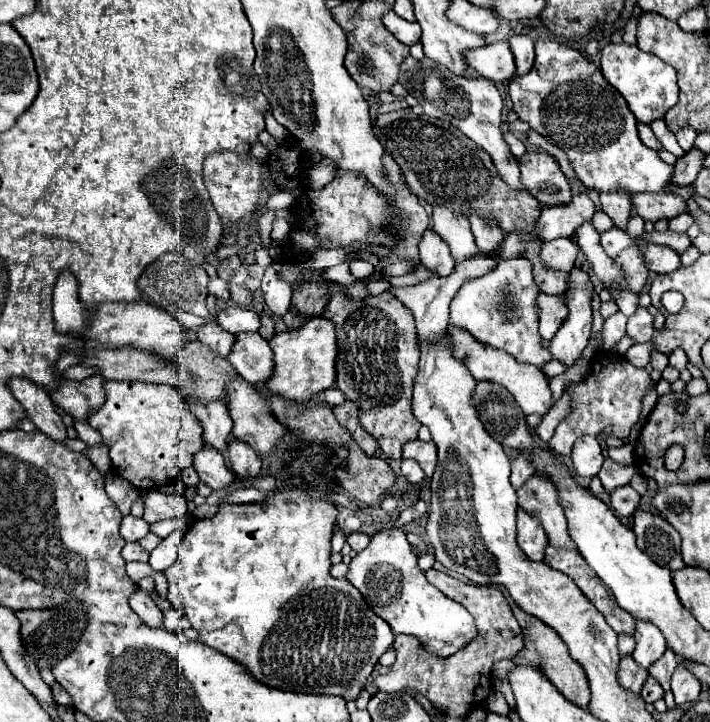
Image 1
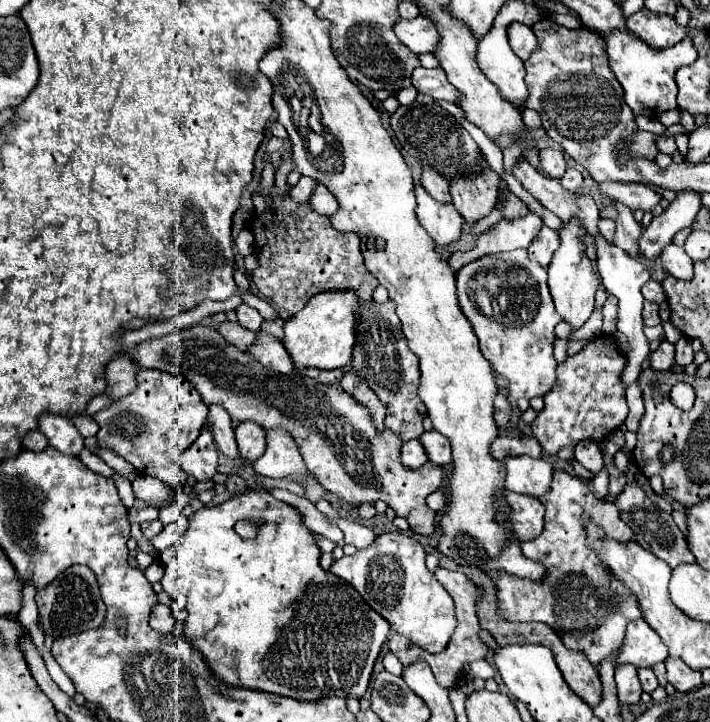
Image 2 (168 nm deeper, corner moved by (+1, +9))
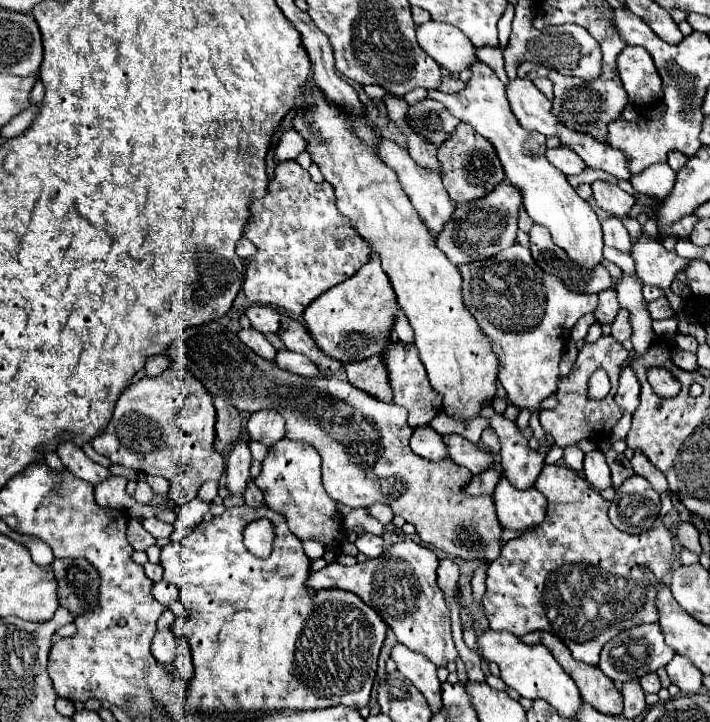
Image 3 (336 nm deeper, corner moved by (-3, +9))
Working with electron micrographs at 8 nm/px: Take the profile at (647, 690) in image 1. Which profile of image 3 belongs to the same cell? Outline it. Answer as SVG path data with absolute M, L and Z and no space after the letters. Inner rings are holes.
M647 673L645 677L639 679L639 683L641 683L641 687L643 687L645 693L659 693L659 689L661 689L657 673Z

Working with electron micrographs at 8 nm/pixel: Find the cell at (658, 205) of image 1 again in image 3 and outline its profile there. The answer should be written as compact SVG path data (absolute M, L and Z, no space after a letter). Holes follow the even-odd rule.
M595 181L591 187L593 187L593 197L595 197L597 207L609 215L625 217L631 211L631 207L635 205L635 199L613 183Z

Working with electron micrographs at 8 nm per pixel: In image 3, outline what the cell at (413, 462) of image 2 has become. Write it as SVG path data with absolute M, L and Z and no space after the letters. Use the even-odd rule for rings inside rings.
M421 425L413 431L411 435L411 449L413 453L429 459L429 461L441 461L445 459L449 453L445 449L445 441L443 435L439 435L435 429L431 429L429 425Z

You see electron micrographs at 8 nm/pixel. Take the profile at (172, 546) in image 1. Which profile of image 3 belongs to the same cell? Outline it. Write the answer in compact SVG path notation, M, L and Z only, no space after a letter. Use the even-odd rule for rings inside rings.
M193 499L187 505L181 507L177 521L175 521L175 529L169 535L171 541L183 541L183 537L187 537L205 517L205 513L209 513L211 503L209 501L201 501L201 499Z

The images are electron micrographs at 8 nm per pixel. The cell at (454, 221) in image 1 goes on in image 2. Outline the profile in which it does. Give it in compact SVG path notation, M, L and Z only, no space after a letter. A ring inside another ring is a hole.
M423 167L423 187L425 191L435 199L435 201L441 201L441 203L453 203L451 199L451 191L449 191L449 183L439 175L435 173L433 169L429 167Z

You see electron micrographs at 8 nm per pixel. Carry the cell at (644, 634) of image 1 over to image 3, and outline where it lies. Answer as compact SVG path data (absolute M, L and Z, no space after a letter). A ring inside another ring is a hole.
M647 623L647 625L637 625L633 629L625 629L617 637L613 637L601 651L599 669L609 679L613 679L615 683L621 685L621 683L639 679L645 673L653 673L653 671L665 667L673 659L673 655L675 655L675 651L663 641L659 623Z

